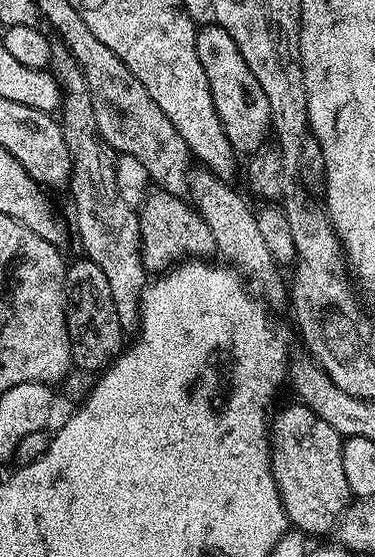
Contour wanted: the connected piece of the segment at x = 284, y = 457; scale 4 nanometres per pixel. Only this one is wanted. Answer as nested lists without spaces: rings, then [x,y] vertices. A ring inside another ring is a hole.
[[[301,403],[293,404],[279,415],[278,431],[275,430],[272,435],[272,476],[275,478],[289,524],[310,537],[327,532],[329,534],[335,530],[352,501],[342,462],[343,438],[324,418],[318,417],[307,406]]]

